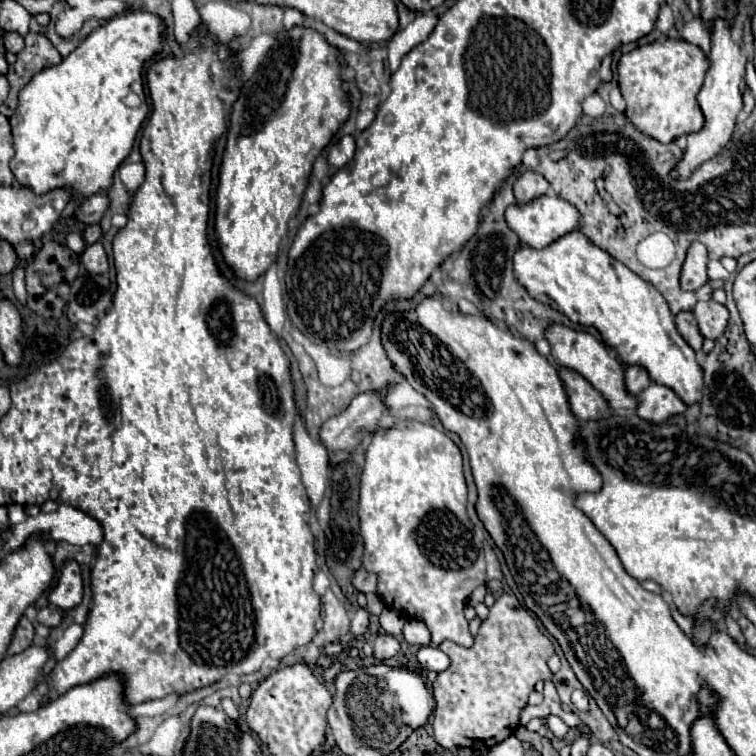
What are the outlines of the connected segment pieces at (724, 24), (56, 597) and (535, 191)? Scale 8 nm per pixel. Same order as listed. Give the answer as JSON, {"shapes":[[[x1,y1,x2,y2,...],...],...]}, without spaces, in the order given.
{"shapes":[[[716,19,714,27,712,27,712,57,710,57,710,69,706,73,706,81,698,93,698,105,704,113,704,127,698,133,690,133,688,135,688,147,684,149,682,159,670,169,670,177,672,179,688,179,702,163,710,161,712,157,716,157,732,139,732,131,734,131,734,121,736,115,742,109,742,91,746,89,744,83,744,65,746,65,746,57,740,53,740,45,736,45,732,41,732,31,728,21,724,19]],[[70,559,60,571,56,587,50,591,48,601,60,609,72,609,82,601,82,575,80,565]],[[526,171,514,181,514,197,518,203,528,203,540,195,544,195,550,189,550,183,536,173,536,171]]]}

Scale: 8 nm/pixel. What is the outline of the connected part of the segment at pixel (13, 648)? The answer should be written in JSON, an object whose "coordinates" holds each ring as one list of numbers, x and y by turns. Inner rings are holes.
{"coordinates":[[22,617,18,621,18,625,16,625,14,635,12,635,12,643,8,647,8,655,16,655,16,653,24,651,26,647,32,645,32,639,34,639,34,627,32,627,32,623,26,617]]}

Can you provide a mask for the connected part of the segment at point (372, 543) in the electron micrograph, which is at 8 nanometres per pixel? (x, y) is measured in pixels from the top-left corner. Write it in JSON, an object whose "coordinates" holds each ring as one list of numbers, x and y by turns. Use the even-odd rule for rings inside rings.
{"coordinates":[[400,421,396,425,392,425,390,429,378,429,372,435,372,443,366,451,366,463,364,463,364,471,362,471,362,479,360,479,360,505,358,505,358,517,360,517,360,535,364,539,364,555,362,557,362,567,370,573,378,575,378,597,382,599,382,603,390,609,396,609,398,613,402,613,406,619,416,619,422,621,430,635,432,635,432,645,440,645,444,639,450,639,462,647,470,647,474,643,474,637,468,631,468,621,464,617,464,607,466,601,470,597,470,593,482,585,486,581,486,563,484,563,484,549,480,543,474,543,474,527,472,521,468,519,466,509,468,500,468,489,463,473,463,460,460,455,460,449,454,445,454,441,444,435,442,431,438,431,436,427,428,425,428,423,418,423,418,421]]}

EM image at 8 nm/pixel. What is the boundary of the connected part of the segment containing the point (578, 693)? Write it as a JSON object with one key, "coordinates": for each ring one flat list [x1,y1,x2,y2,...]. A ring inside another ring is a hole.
{"coordinates":[[576,689,574,693,572,693,572,707,574,709,578,709,578,711,588,711,588,693,586,691,582,691,582,689]]}

